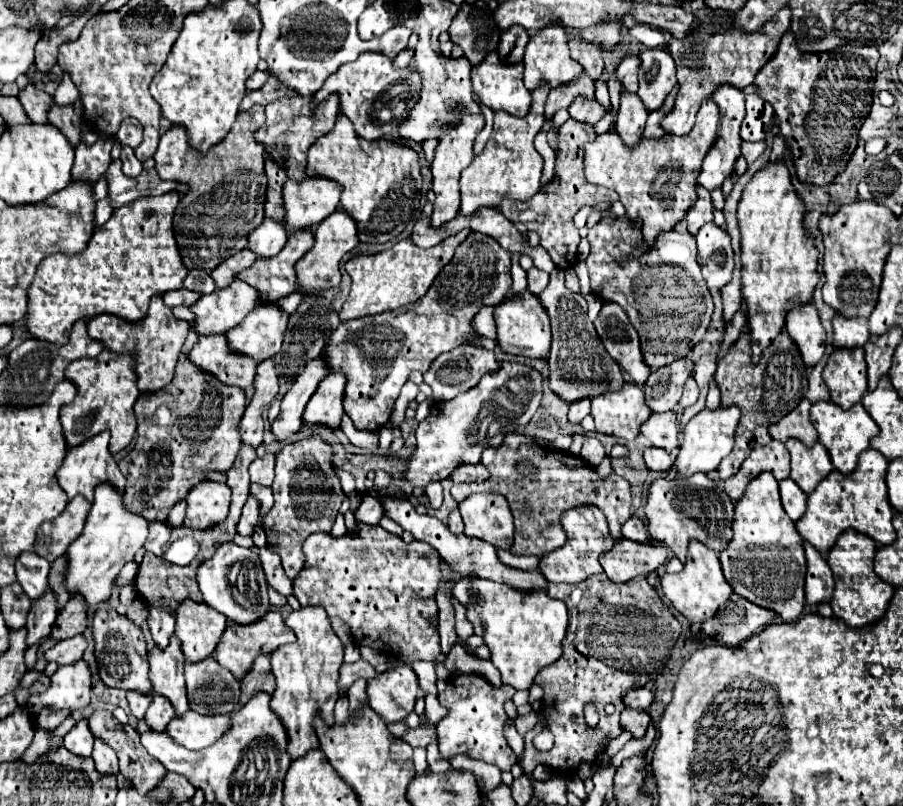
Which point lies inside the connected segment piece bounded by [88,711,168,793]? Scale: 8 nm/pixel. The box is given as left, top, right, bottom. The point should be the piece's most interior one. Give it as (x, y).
(136, 763)

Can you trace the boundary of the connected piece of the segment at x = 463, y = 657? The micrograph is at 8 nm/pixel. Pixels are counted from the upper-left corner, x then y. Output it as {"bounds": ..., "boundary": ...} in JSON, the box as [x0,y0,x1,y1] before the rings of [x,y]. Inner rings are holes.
{"bounds":[444,641,502,685],"boundary":[[[460,641],[450,649],[444,663],[450,673],[478,673],[478,675],[484,675],[492,685],[502,685],[500,673],[492,665],[492,661],[470,657],[470,653],[464,649],[464,645]]]}

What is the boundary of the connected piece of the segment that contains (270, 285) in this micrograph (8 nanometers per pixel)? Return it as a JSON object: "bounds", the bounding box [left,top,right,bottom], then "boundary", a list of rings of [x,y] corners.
{"bounds":[238,229,314,301],"boundary":[[[298,229],[288,237],[284,249],[274,257],[260,257],[256,263],[238,273],[242,281],[262,293],[262,301],[278,301],[284,295],[296,291],[294,265],[314,245],[314,233],[310,229]]]}

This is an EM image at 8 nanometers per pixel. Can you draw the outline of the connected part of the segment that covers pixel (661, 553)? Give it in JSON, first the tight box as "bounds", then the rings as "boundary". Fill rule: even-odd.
{"bounds":[600,537,668,583],"boundary":[[[626,537],[614,539],[610,551],[600,555],[600,565],[604,567],[606,575],[616,581],[624,583],[638,575],[648,575],[656,571],[668,559],[668,549],[654,543],[636,543]]]}

